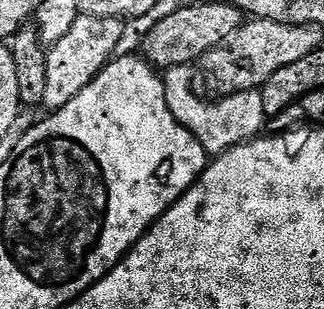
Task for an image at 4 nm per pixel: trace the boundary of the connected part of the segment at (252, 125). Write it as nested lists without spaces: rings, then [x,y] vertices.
[[[192,65],[182,67],[170,67],[163,74],[164,86],[166,87],[166,103],[170,103],[170,111],[178,123],[182,123],[202,143],[202,147],[210,155],[219,155],[234,146],[241,144],[257,132],[256,113],[263,110],[262,95],[260,90],[251,89],[235,93],[229,97],[212,99],[207,101],[200,97],[196,90],[196,73]]]

